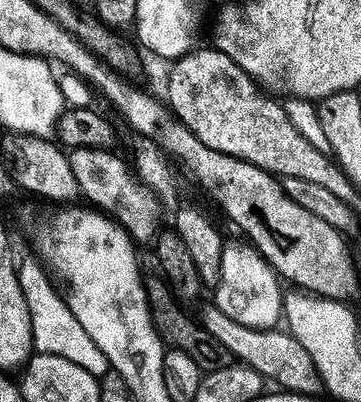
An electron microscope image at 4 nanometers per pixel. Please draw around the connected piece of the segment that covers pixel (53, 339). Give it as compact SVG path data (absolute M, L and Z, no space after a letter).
M41 262L21 264L17 268L20 287L23 289L24 301L27 302L28 313L32 319L32 337L34 350L40 355L55 355L64 357L64 361L72 361L72 365L80 365L80 369L88 369L99 381L111 374L108 357L96 347L88 333L84 331L79 321L66 304L61 294L54 292L55 280L51 272Z

